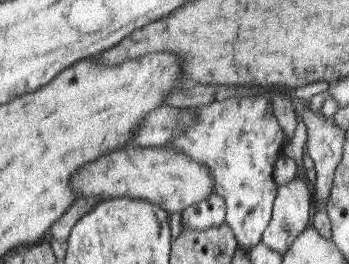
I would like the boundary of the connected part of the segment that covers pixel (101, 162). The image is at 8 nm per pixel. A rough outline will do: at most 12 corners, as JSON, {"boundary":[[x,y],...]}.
{"boundary":[[127,144],[73,174],[77,196],[143,199],[169,214],[209,198],[207,166]]}

